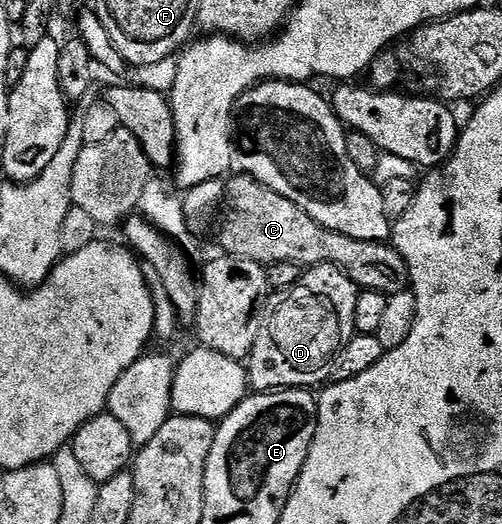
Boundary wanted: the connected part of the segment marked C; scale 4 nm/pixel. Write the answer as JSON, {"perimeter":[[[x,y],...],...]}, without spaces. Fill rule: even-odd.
{"perimeter":[[[247,174],[229,177],[224,191],[222,217],[218,222],[220,246],[224,254],[261,262],[264,267],[273,262],[293,262],[296,266],[327,266],[335,264],[344,270],[361,290],[377,290],[392,295],[409,289],[408,265],[404,257],[388,242],[354,240],[334,232],[314,220],[298,204],[278,196]]]}

